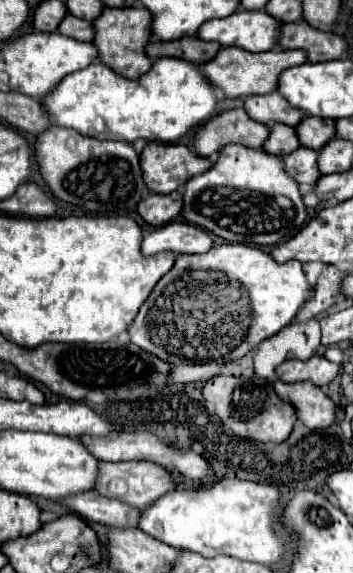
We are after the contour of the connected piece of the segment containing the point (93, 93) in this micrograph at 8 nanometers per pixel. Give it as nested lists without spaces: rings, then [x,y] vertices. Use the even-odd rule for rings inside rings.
[[[157,58],[151,70],[137,80],[129,80],[107,64],[97,62],[63,78],[53,96],[45,96],[41,104],[59,126],[73,128],[91,138],[123,142],[145,138],[149,142],[175,144],[219,114],[217,88],[197,64],[181,58]]]

